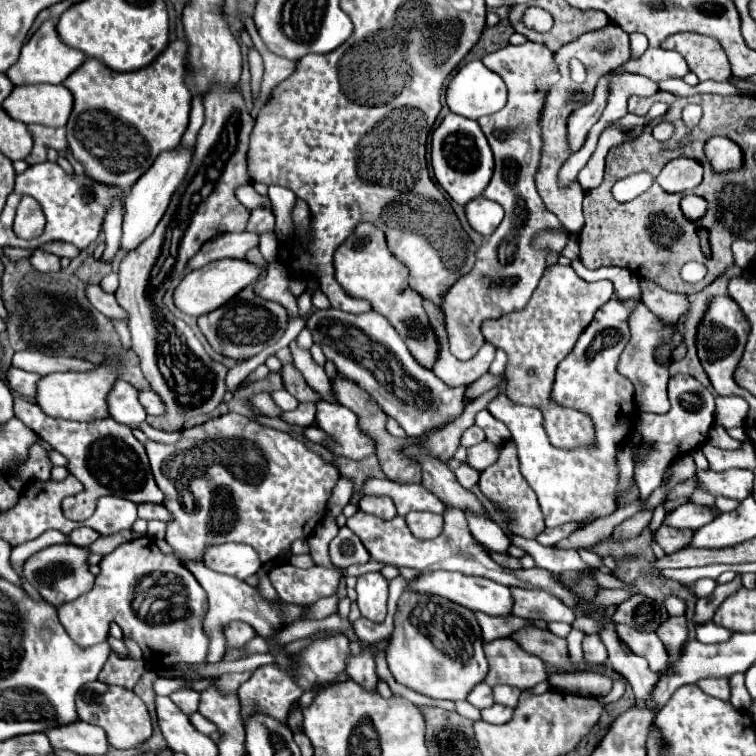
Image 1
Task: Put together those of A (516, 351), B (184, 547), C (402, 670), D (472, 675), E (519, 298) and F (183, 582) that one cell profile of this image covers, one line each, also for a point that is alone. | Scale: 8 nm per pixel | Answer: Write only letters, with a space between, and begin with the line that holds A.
A
B
C D
E
F

